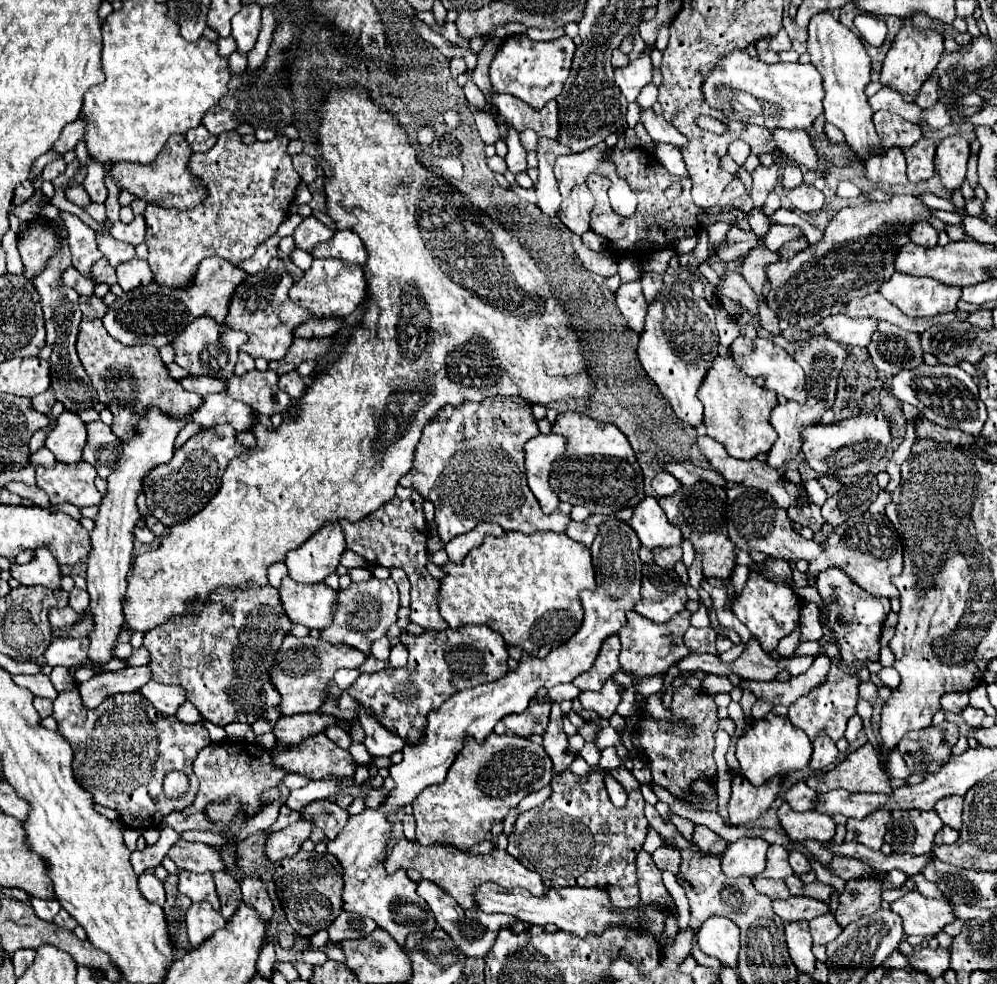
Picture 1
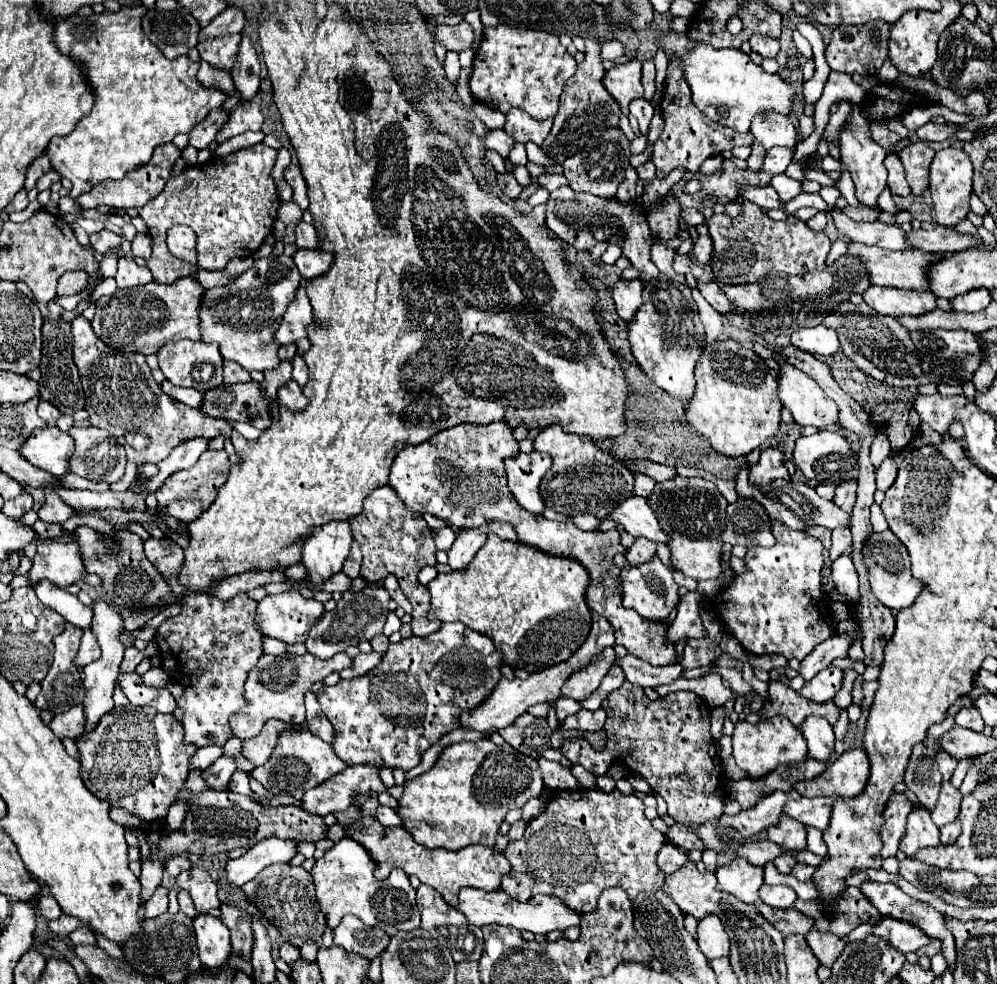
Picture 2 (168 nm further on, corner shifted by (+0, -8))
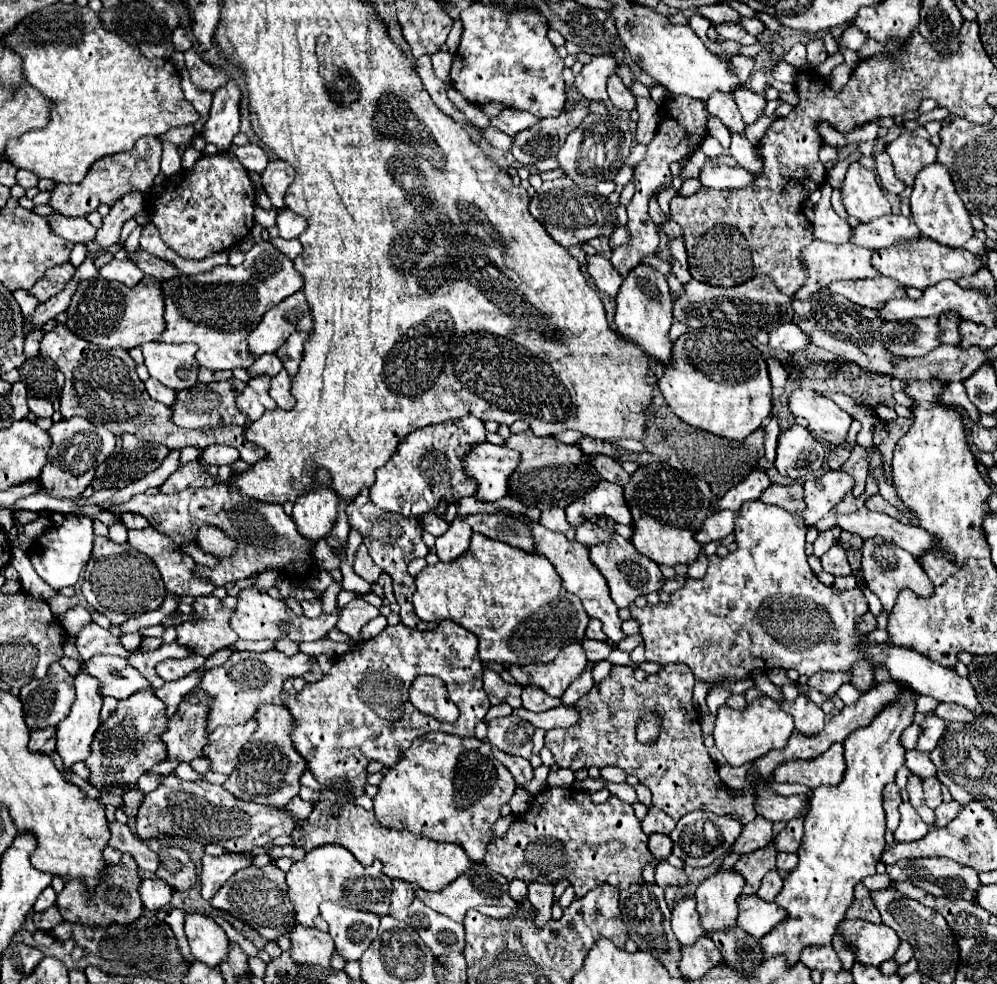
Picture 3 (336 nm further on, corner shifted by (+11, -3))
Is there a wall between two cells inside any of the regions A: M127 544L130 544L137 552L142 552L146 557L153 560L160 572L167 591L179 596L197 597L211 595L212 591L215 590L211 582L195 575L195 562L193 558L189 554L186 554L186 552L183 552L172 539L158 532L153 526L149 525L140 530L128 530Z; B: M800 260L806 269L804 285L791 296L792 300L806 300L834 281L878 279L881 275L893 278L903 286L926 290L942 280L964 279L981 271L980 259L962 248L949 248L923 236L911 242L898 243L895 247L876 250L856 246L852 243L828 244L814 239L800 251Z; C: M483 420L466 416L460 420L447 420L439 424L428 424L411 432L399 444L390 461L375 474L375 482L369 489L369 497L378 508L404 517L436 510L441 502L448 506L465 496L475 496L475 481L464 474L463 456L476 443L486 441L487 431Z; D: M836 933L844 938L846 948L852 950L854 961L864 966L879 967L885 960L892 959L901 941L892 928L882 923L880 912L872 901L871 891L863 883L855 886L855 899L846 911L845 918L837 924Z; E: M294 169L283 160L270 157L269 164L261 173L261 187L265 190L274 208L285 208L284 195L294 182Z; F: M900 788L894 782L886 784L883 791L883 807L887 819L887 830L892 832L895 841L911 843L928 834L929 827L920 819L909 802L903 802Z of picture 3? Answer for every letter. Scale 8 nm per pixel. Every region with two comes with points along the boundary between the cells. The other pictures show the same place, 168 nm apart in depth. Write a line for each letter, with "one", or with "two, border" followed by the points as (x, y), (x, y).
A: one
B: two, border (874, 250), (870, 263), (880, 275)
C: one
D: two, border (845, 918), (861, 918), (871, 923), (881, 923)
E: one
F: two, border (902, 802), (898, 806), (900, 818), (893, 833)

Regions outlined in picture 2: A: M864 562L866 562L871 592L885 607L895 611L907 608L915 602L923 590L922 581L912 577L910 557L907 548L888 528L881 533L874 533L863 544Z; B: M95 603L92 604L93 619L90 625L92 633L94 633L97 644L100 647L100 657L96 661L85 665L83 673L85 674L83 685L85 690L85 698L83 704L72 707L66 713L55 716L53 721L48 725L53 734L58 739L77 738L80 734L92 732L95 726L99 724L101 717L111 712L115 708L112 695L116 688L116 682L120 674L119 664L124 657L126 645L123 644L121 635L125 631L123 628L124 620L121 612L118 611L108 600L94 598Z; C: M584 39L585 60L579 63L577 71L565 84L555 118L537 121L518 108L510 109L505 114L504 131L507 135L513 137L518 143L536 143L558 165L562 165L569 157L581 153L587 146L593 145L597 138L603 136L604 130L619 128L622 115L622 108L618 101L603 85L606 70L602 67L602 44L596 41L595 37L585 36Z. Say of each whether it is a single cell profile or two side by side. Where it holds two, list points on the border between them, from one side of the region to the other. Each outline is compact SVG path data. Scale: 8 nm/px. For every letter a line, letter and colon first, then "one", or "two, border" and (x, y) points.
A: one
B: two, border (82, 704), (85, 718), (84, 733)
C: two, border (553, 118), (551, 128), (540, 145)

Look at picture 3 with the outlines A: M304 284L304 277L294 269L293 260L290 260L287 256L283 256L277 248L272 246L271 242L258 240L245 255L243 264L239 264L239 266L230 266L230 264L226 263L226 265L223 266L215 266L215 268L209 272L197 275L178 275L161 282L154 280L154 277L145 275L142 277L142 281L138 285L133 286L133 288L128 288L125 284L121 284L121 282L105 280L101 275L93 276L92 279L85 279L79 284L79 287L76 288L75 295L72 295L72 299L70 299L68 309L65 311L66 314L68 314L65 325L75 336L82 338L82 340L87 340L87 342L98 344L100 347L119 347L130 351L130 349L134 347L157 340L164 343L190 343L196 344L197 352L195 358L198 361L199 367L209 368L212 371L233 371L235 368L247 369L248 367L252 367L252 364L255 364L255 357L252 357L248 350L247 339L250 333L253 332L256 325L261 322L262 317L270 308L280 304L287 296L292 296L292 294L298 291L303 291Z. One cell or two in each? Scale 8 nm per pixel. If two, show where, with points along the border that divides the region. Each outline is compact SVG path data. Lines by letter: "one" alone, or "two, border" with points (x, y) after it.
A: two, border (161, 282), (160, 289), (163, 297), (165, 327), (159, 334), (158, 339)

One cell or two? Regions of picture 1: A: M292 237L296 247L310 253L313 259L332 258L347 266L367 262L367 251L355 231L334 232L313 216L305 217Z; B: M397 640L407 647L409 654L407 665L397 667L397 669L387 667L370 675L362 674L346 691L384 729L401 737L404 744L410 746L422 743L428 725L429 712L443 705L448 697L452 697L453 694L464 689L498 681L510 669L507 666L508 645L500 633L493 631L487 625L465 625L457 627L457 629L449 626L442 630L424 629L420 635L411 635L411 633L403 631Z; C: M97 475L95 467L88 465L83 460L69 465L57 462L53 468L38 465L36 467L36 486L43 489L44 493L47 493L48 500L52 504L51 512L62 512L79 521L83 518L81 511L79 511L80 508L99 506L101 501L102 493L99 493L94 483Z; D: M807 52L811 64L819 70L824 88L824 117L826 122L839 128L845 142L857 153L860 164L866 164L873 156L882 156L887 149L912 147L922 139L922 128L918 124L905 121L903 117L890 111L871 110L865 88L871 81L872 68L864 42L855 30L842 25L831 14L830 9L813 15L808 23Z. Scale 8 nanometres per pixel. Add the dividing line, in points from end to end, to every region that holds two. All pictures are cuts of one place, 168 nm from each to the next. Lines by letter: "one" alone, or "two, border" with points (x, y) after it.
A: two, border (334, 232), (326, 240), (318, 243), (310, 252)
B: one
C: two, border (52, 504), (66, 501), (79, 508)
D: two, border (874, 112), (871, 118), (873, 126), (876, 133), (882, 139), (881, 145), (885, 150)

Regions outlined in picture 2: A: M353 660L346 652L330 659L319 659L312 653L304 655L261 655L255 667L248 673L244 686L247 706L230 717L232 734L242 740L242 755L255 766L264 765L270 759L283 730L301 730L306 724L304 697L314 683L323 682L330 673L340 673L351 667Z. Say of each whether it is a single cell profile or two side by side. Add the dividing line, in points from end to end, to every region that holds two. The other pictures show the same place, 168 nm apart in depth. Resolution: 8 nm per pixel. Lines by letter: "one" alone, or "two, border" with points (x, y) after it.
A: two, border (304, 726), (271, 718), (254, 736), (242, 740)

